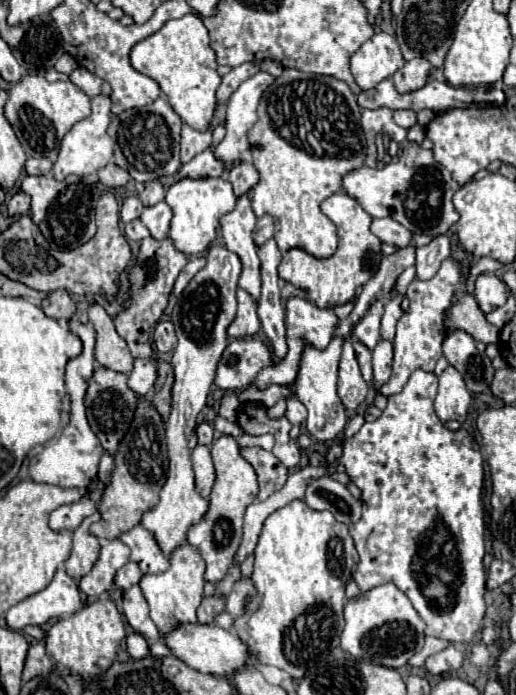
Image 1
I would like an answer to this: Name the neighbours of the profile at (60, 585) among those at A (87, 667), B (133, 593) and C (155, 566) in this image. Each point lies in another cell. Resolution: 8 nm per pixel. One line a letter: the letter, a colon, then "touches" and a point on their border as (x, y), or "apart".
A: touches (71, 614)
B: apart
C: apart

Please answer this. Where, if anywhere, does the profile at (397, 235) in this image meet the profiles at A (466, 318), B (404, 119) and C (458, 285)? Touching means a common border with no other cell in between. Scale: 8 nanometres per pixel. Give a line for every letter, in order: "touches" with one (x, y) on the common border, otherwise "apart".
A: apart
B: apart
C: apart

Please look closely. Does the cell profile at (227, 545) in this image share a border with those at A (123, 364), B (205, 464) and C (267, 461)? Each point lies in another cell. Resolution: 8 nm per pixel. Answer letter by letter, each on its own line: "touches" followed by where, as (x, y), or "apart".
A: apart
B: touches (214, 471)
C: touches (253, 469)

